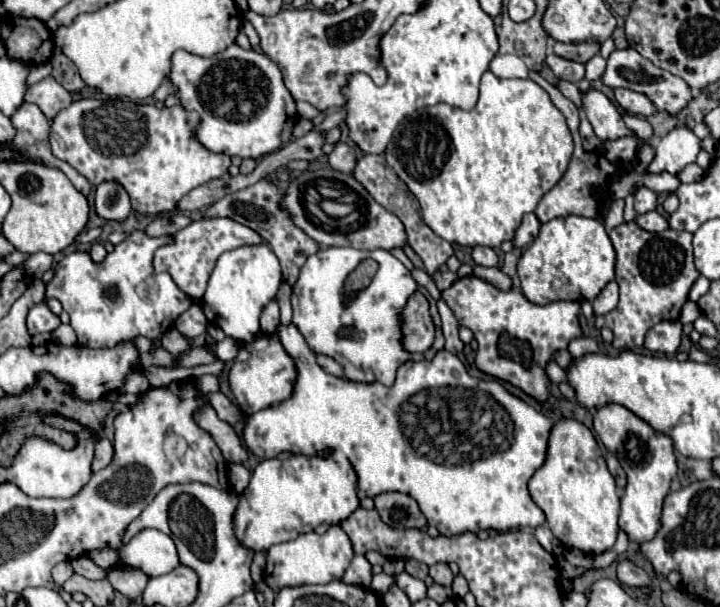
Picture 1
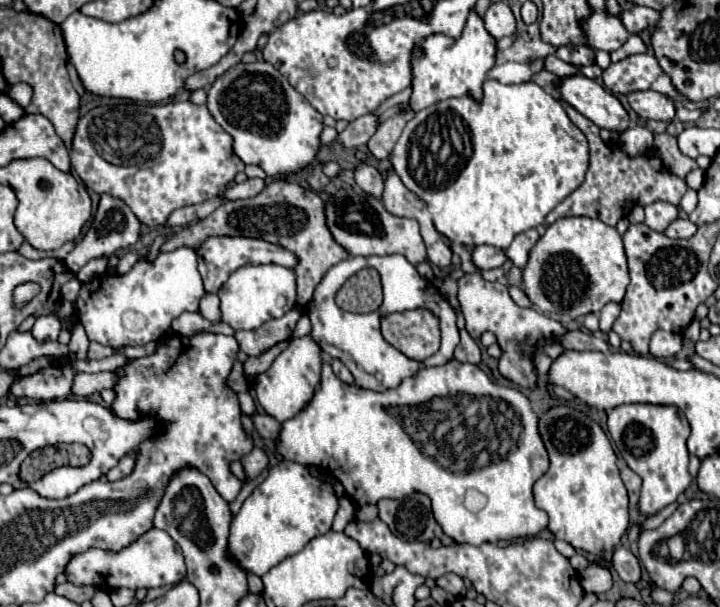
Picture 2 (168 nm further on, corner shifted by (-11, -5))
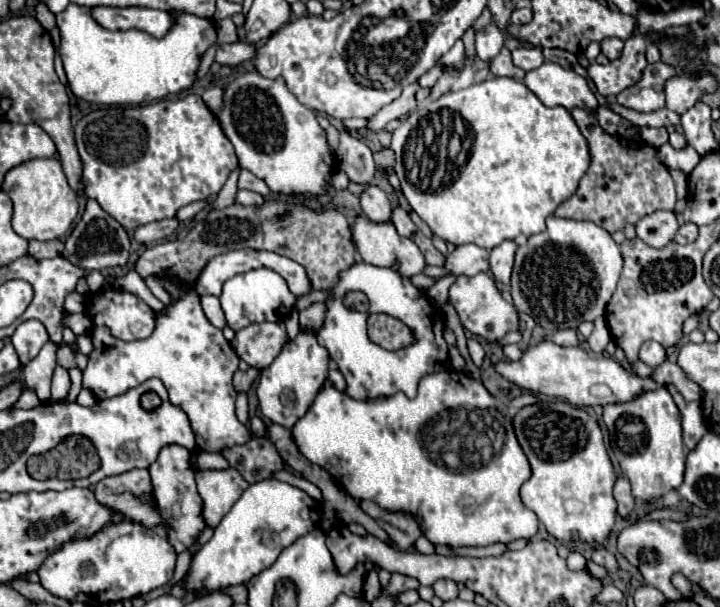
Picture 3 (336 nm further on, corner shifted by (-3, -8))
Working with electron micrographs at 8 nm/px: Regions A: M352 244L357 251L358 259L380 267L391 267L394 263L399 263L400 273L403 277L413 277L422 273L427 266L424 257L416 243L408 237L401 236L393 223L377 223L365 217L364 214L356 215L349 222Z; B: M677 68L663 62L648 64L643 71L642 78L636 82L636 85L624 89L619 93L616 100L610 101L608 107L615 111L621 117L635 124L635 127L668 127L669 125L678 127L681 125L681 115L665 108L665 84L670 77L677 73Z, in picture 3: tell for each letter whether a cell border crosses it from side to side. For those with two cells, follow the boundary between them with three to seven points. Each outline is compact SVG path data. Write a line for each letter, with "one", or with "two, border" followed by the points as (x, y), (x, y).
A: one
B: two, border (616, 100), (621, 106), (643, 113), (664, 108)

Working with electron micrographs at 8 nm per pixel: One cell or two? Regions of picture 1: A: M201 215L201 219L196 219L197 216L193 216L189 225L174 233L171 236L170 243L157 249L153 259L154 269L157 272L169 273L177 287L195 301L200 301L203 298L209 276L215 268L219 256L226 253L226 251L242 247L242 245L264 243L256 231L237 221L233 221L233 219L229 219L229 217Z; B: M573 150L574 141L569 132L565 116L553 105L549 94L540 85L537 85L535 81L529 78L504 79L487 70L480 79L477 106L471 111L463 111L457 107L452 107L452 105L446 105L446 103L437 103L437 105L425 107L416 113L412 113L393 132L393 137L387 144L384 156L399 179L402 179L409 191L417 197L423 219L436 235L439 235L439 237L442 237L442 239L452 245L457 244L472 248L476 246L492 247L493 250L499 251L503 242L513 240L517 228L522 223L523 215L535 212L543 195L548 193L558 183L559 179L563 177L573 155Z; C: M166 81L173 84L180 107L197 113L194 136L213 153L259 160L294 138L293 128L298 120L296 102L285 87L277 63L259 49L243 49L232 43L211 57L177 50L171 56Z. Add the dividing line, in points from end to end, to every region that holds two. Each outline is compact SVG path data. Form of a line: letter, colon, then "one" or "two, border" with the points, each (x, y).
A: one
B: one
C: one

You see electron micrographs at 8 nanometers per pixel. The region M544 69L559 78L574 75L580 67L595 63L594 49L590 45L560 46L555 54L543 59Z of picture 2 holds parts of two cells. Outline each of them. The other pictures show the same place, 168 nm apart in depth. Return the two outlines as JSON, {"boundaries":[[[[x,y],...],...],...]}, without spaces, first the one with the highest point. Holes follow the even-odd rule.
{"boundaries":[[[[590,45],[560,46],[556,49],[555,56],[561,61],[575,66],[577,70],[582,66],[590,66],[595,63],[594,49]]],[[[550,54],[543,59],[543,62],[544,69],[548,72],[552,72],[552,74],[555,74],[555,76],[558,76],[559,78],[565,78],[565,76],[574,75],[579,72],[575,66],[571,66],[566,62],[561,61],[555,54]]]]}

